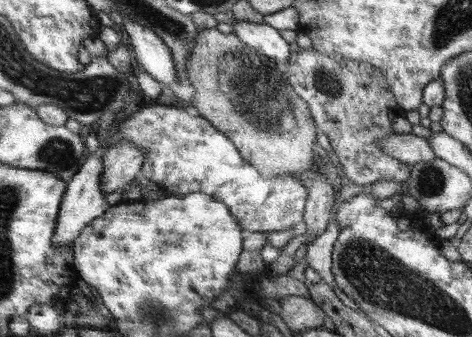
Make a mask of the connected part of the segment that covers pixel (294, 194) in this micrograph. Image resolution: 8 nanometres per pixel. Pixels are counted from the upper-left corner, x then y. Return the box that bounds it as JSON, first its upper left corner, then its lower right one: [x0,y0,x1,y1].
[116,105,309,233]

